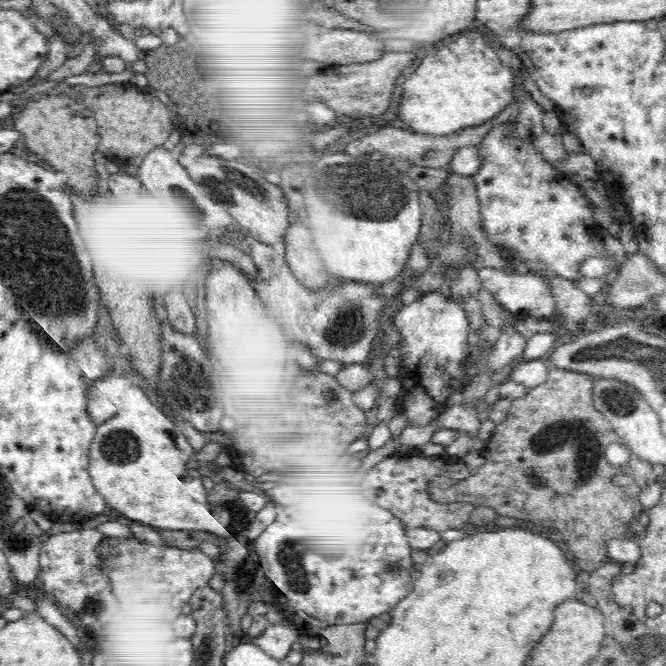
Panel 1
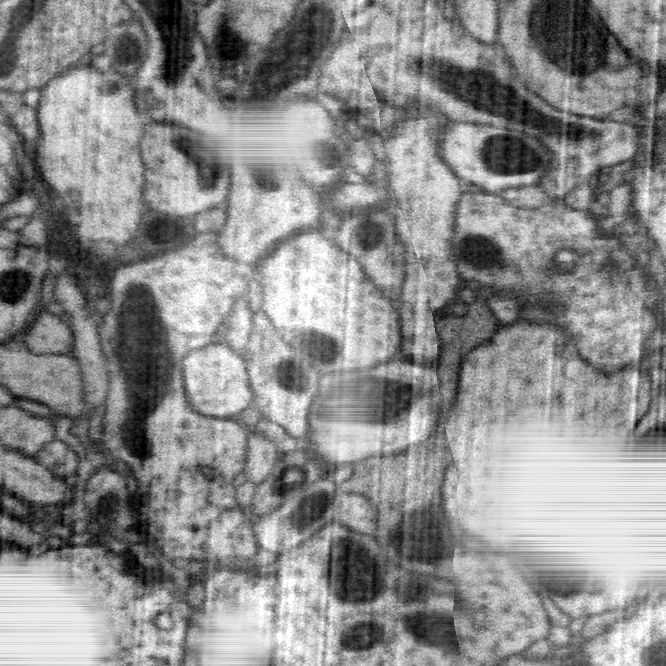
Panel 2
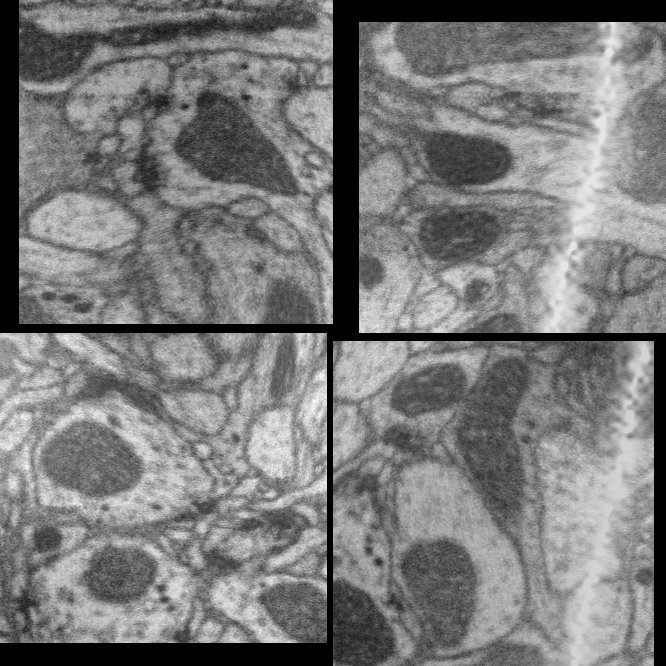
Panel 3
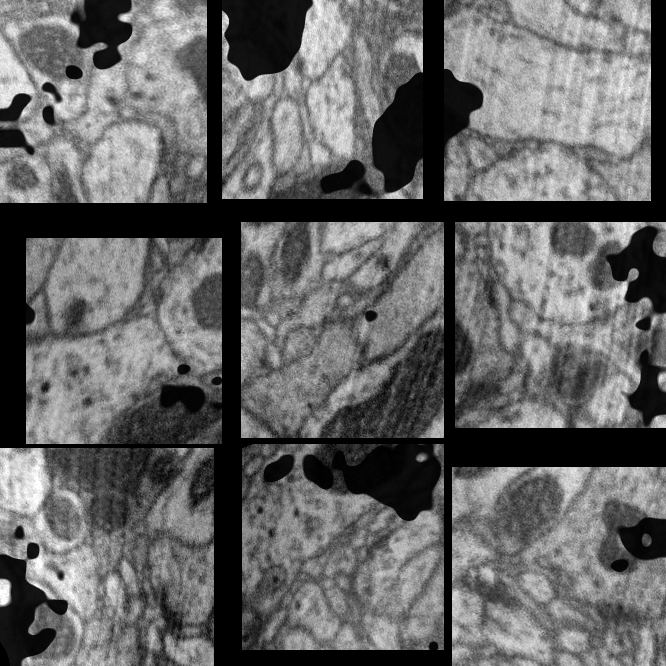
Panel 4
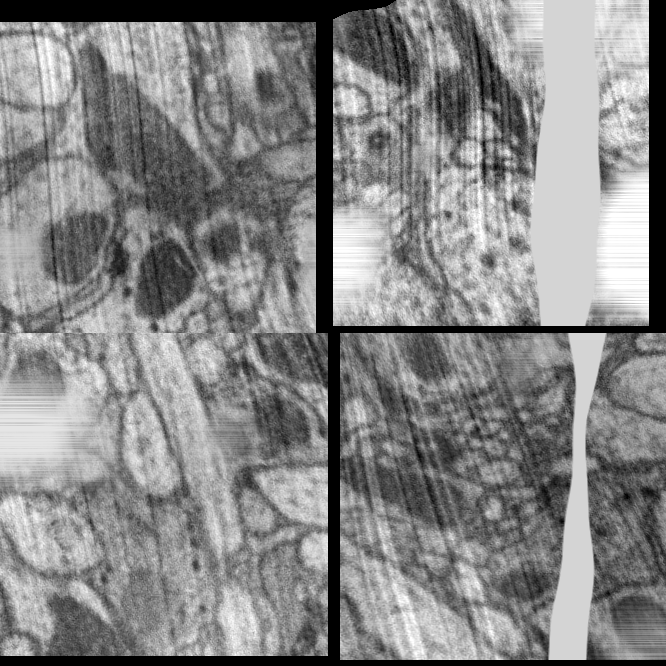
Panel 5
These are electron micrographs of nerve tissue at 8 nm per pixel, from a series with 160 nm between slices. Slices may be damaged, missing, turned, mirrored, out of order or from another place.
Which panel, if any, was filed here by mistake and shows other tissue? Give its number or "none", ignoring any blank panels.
2

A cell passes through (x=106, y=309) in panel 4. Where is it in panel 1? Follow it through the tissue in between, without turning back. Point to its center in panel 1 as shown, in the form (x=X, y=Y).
(x=152, y=477)

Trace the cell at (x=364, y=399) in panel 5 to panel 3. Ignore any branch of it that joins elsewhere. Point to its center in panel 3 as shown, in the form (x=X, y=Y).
(x=69, y=338)

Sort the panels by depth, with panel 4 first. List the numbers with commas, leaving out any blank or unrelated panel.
4, 1, 5, 3

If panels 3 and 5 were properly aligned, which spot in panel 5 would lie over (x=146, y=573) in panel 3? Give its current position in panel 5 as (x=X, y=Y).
(x=446, y=230)

